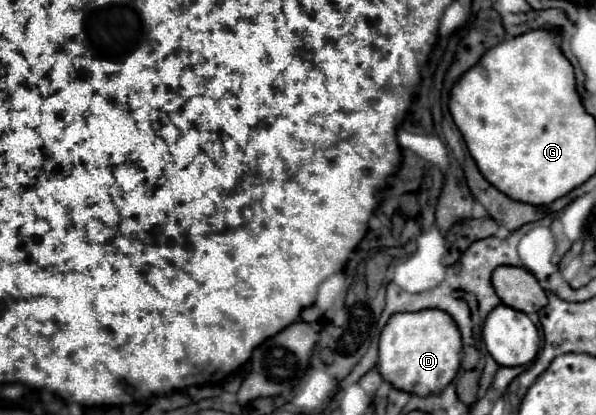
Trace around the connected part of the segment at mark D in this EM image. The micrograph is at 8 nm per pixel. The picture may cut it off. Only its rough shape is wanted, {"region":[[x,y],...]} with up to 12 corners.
{"region":[[445,311],[397,313],[377,371],[399,391],[441,393],[461,335]]}

